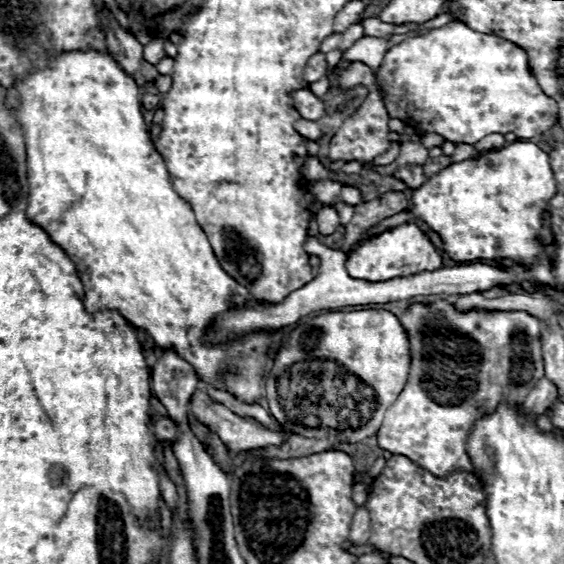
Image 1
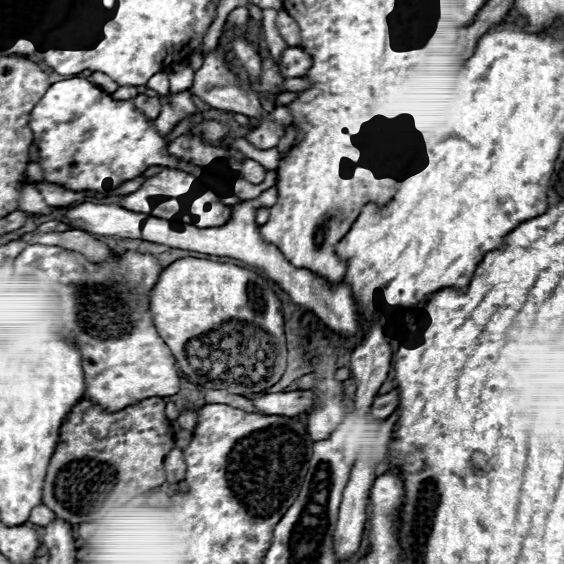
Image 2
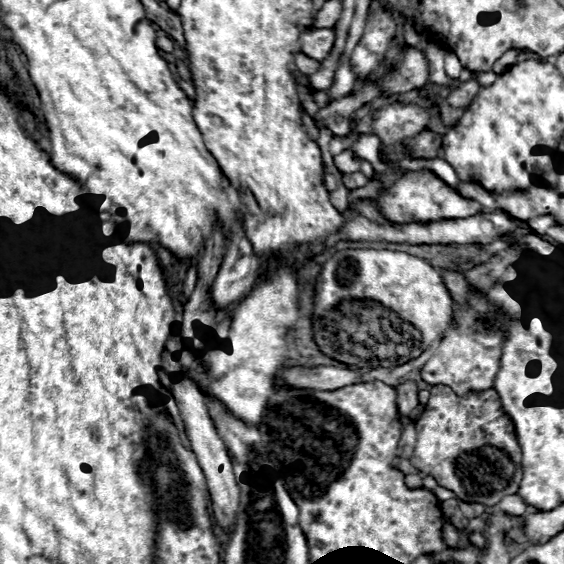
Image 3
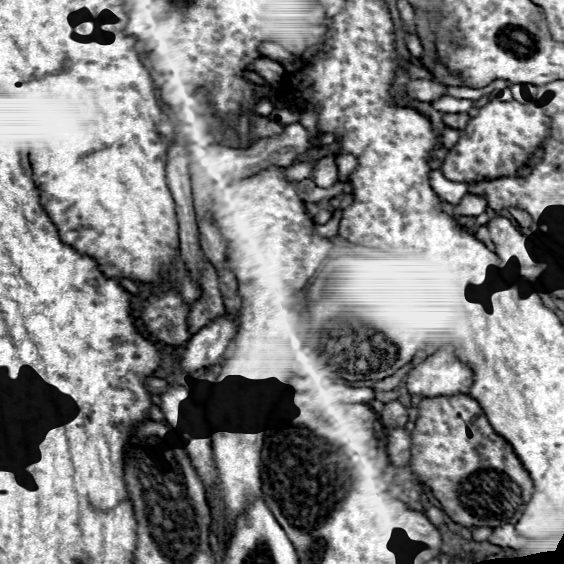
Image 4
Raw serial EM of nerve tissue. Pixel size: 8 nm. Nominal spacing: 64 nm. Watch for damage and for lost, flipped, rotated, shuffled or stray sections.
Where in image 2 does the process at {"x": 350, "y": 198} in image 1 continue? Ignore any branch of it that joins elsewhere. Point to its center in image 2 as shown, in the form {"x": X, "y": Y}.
{"x": 268, "y": 157}

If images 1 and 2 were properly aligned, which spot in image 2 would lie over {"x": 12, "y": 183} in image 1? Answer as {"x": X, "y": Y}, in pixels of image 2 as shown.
{"x": 561, "y": 184}

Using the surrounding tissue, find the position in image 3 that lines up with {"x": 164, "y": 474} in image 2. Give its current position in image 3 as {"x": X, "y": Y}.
{"x": 410, "y": 458}

